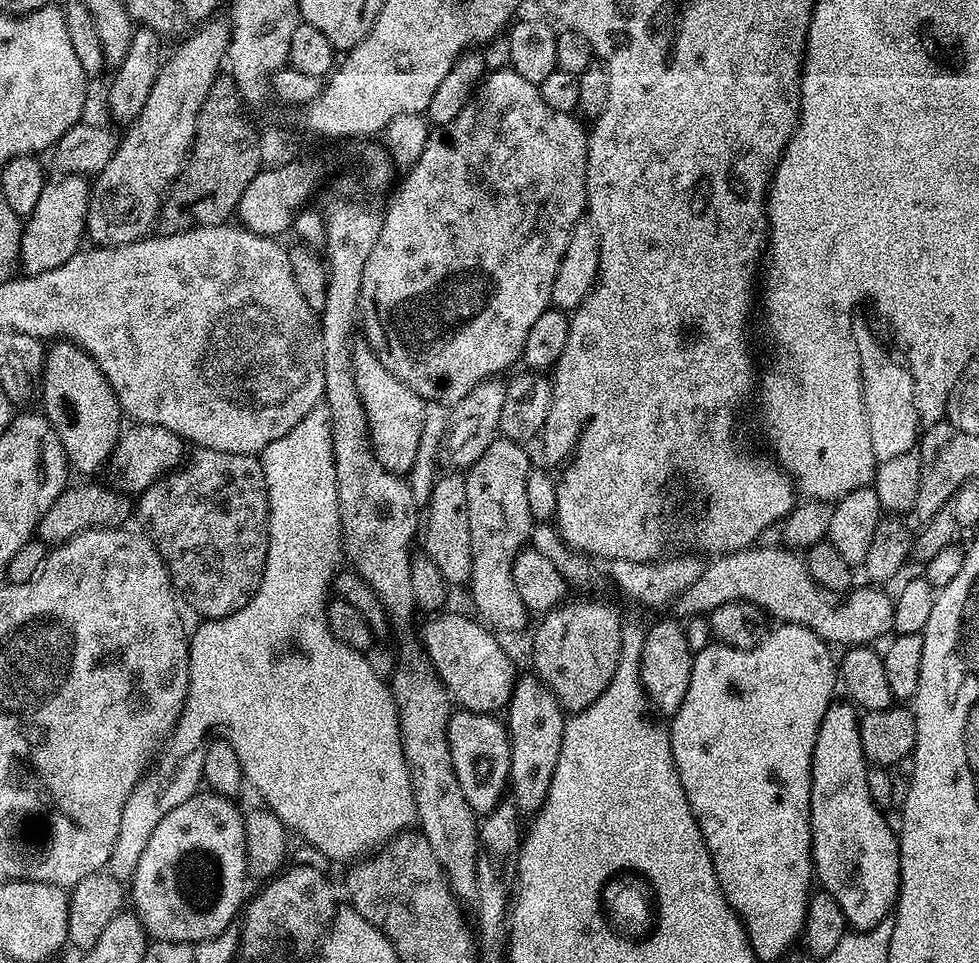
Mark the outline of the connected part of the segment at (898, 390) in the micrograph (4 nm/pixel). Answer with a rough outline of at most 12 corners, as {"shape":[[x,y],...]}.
{"shape":[[859,333],[872,453],[890,462],[922,432],[913,373]]}

